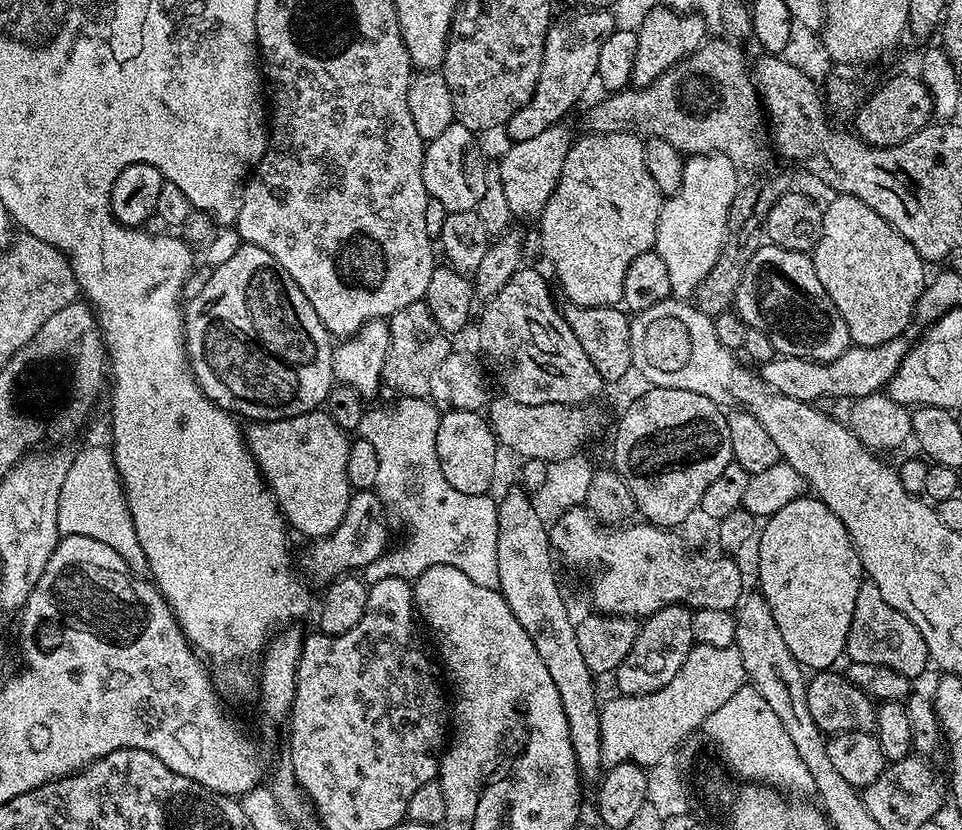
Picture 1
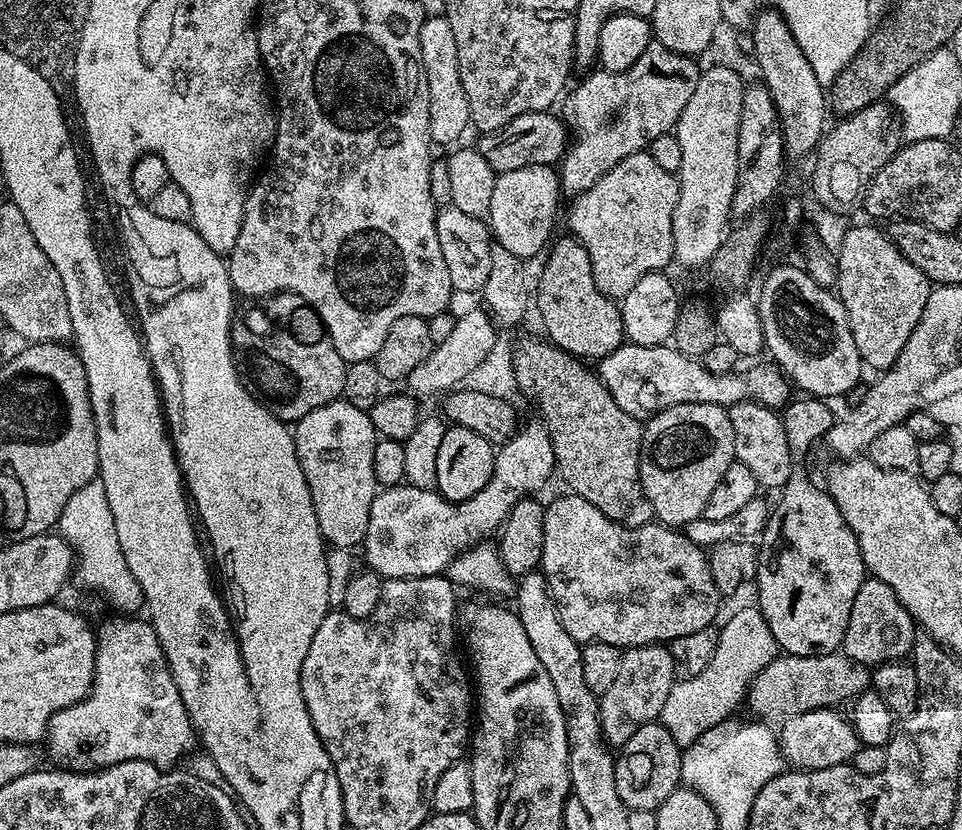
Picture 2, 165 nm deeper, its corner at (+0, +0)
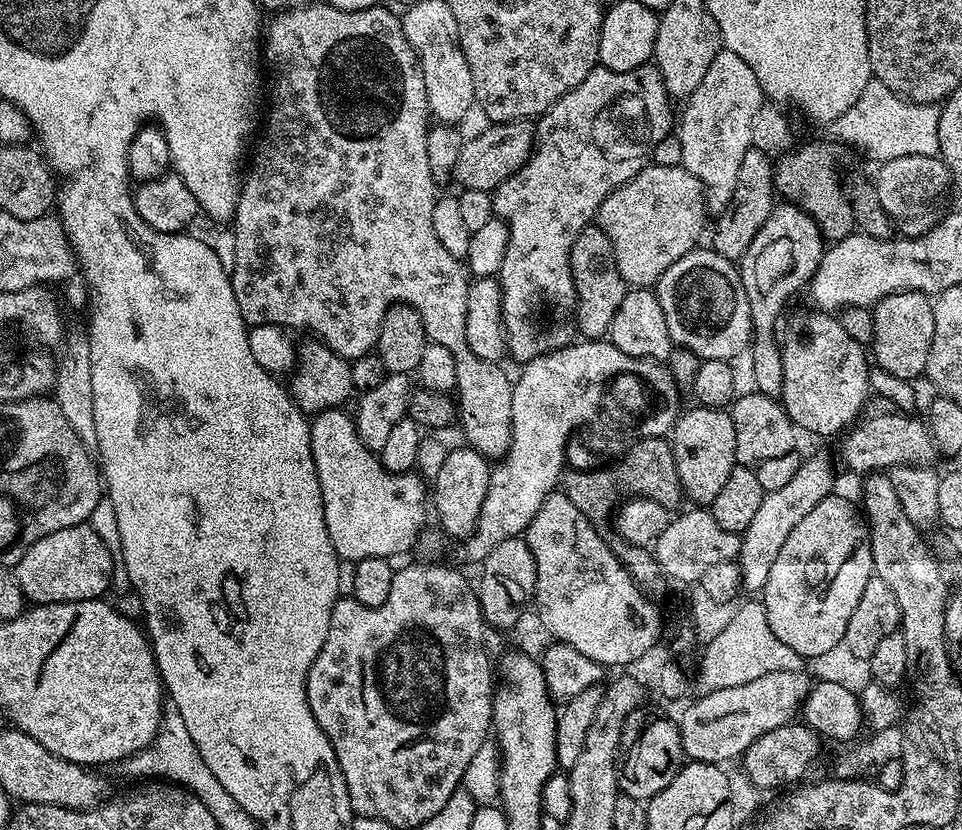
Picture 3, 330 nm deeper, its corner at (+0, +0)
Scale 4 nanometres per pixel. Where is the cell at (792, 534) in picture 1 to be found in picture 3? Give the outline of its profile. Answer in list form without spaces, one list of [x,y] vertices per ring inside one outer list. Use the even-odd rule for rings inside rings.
[[[839,494],[828,496],[786,538],[762,593],[766,618],[781,642],[801,658],[824,656],[843,645],[850,614],[873,576],[868,525],[861,509]]]

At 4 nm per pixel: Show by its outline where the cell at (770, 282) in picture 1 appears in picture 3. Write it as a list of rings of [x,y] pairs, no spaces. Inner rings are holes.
[[[811,311],[794,317],[788,324],[788,333],[782,336],[785,376],[782,403],[797,429],[805,428],[816,436],[832,436],[857,423],[863,403],[870,395],[870,360],[865,345],[850,338],[835,315]]]

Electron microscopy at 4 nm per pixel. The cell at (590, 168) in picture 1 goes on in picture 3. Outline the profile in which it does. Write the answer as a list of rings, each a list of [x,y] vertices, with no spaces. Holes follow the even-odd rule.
[[[649,163],[632,180],[620,184],[605,198],[598,213],[600,229],[610,238],[618,274],[622,274],[625,285],[647,288],[655,285],[678,258],[693,251],[701,243],[700,235],[704,232],[706,201],[704,187],[694,174],[687,172],[683,166],[658,166]]]

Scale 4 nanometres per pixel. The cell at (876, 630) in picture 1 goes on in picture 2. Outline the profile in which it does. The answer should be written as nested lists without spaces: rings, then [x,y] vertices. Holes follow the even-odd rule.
[[[865,578],[854,594],[854,606],[850,606],[850,622],[846,622],[846,634],[842,645],[843,655],[854,662],[875,666],[891,660],[905,659],[912,651],[912,643],[918,635],[912,615],[898,602],[894,590],[886,582]]]

